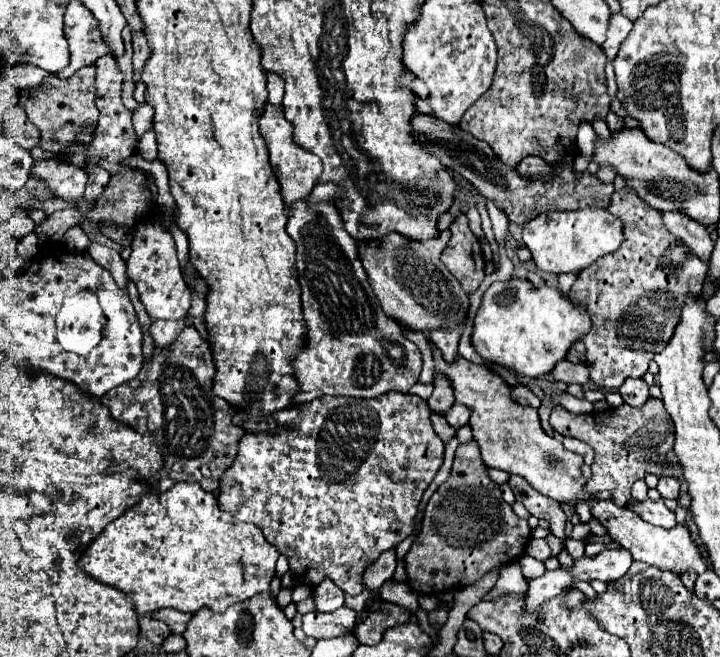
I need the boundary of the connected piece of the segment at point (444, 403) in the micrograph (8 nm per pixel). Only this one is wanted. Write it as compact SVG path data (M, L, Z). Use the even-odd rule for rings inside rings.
M433 379L433 385L435 385L435 391L427 399L427 403L433 411L445 413L453 405L453 391L449 387L449 381L447 379Z

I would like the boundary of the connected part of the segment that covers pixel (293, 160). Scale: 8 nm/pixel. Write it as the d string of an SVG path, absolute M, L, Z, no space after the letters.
M267 103L265 105L265 111L259 119L259 131L267 143L267 149L269 149L269 163L277 175L277 181L281 185L281 195L283 195L283 201L287 205L303 199L305 195L309 195L309 191L313 191L313 187L317 185L319 177L321 177L321 171L323 171L323 163L317 155L313 155L311 151L303 149L301 145L297 145L293 141L293 125L291 121L285 119L285 111L283 111L283 105L271 105Z

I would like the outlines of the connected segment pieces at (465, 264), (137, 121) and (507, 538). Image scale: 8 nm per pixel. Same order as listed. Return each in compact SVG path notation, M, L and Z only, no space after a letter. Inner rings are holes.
M457 215L449 227L449 243L441 253L441 261L461 283L463 291L471 295L477 291L485 277L485 257L481 251L481 241L469 229L467 215Z
M141 103L133 113L133 125L137 135L143 135L153 125L153 107L149 103Z
M477 443L459 445L451 477L431 495L421 533L405 555L407 583L417 595L439 595L473 585L491 569L519 561L525 555L531 529L503 501L501 489L485 471Z

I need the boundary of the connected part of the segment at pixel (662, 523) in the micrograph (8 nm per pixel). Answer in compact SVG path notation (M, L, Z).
M629 499L627 503L629 509L633 509L635 513L639 513L641 519L645 519L647 523L651 525L659 525L663 529L673 529L677 525L677 519L675 519L675 513L671 509L665 507L663 501L651 501L651 499L645 499L645 501L633 501Z

